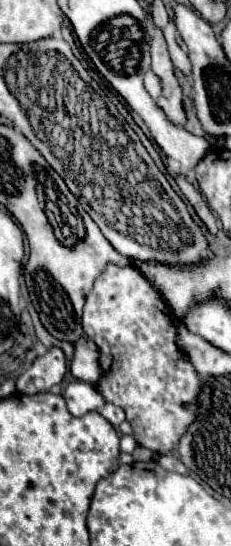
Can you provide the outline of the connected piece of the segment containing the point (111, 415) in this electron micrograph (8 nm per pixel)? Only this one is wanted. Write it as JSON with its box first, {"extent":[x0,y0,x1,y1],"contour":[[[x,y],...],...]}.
{"extent":[99,403,123,429],"contour":[[[105,403],[101,409],[99,409],[99,413],[117,429],[119,425],[121,425],[121,421],[123,421],[123,411],[117,407],[117,405],[113,405],[113,403]]]}

